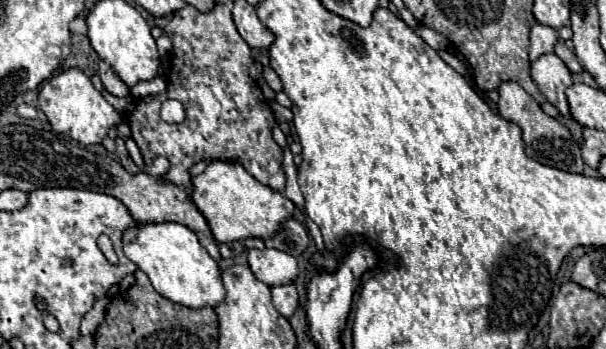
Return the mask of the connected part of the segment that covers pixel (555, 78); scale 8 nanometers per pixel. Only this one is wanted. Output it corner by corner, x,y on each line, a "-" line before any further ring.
545,54
539,56
535,62
531,62
531,78
541,90
541,94
563,116
571,116
565,98
565,90
567,86
571,86
571,72
557,54

